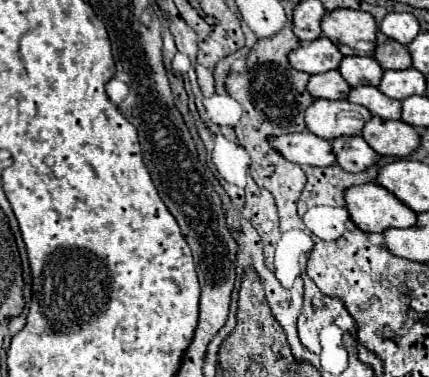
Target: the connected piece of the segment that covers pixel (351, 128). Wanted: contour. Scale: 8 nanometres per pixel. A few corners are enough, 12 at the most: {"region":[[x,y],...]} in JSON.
{"region":[[316,99],[306,127],[332,141],[360,135],[370,111],[346,99]]}

